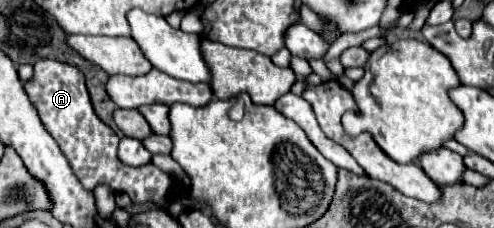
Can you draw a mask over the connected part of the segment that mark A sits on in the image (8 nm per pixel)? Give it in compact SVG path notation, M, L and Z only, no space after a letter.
M39 60L35 66L35 74L29 82L25 82L25 90L29 100L39 112L41 122L45 124L47 132L55 138L61 152L69 160L73 172L81 180L87 190L93 190L97 184L105 182L111 186L113 192L125 192L133 202L153 202L161 204L167 200L167 190L171 186L171 178L153 164L143 168L125 166L117 158L117 134L105 126L97 114L93 112L91 98L85 86L85 76L69 64L57 60Z

